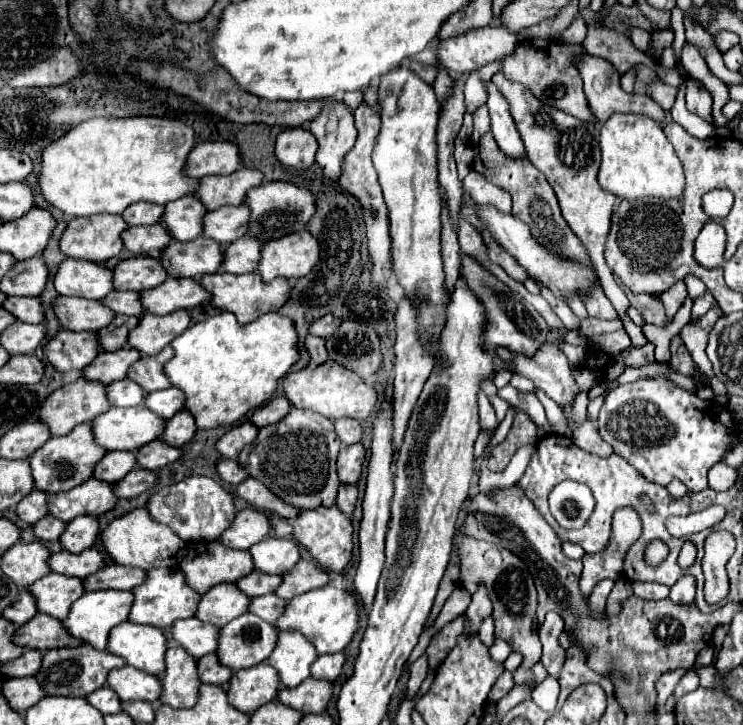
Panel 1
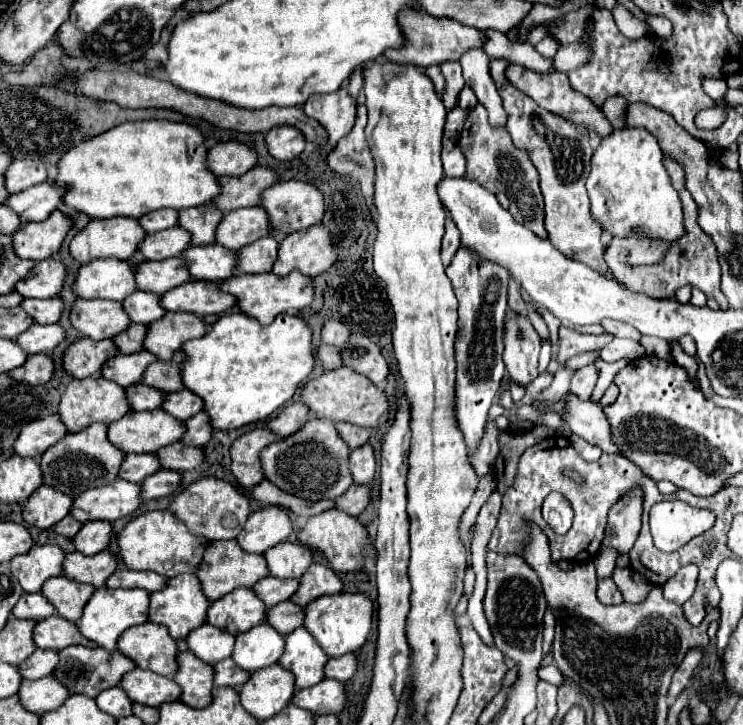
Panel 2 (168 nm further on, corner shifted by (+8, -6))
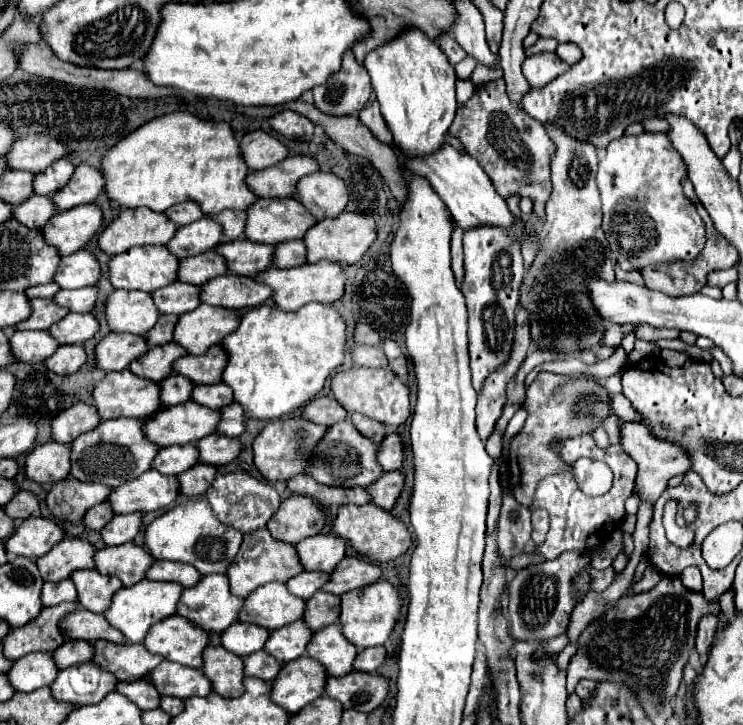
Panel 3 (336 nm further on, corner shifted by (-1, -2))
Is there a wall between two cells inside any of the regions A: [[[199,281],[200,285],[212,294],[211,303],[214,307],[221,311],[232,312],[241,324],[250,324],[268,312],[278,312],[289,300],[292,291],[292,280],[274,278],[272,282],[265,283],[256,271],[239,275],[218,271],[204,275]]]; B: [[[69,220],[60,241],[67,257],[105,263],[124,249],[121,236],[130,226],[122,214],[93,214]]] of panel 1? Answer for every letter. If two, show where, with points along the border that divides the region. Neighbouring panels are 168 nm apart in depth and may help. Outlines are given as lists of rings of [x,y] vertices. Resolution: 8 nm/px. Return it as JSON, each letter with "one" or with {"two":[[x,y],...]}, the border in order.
{"A":"one","B":"one"}

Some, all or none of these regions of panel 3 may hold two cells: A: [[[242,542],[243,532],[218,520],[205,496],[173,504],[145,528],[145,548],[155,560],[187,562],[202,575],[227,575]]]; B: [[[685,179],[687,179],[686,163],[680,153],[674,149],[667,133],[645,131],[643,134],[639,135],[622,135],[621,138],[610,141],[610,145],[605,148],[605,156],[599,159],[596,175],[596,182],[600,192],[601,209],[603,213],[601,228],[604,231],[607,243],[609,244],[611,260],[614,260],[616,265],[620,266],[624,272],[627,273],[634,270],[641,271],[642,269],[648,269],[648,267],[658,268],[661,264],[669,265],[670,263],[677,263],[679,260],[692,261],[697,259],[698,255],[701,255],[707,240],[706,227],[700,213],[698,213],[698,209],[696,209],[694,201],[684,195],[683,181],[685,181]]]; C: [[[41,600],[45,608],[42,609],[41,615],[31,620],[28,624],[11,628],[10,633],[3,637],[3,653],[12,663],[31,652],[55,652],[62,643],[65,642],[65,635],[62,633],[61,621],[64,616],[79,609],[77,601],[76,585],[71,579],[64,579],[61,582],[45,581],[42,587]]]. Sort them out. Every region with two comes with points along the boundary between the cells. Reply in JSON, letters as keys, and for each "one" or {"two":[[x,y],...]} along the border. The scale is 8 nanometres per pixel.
{"A":"one","B":"one","C":{"two":[[76,601],[64,601],[45,607]]}}

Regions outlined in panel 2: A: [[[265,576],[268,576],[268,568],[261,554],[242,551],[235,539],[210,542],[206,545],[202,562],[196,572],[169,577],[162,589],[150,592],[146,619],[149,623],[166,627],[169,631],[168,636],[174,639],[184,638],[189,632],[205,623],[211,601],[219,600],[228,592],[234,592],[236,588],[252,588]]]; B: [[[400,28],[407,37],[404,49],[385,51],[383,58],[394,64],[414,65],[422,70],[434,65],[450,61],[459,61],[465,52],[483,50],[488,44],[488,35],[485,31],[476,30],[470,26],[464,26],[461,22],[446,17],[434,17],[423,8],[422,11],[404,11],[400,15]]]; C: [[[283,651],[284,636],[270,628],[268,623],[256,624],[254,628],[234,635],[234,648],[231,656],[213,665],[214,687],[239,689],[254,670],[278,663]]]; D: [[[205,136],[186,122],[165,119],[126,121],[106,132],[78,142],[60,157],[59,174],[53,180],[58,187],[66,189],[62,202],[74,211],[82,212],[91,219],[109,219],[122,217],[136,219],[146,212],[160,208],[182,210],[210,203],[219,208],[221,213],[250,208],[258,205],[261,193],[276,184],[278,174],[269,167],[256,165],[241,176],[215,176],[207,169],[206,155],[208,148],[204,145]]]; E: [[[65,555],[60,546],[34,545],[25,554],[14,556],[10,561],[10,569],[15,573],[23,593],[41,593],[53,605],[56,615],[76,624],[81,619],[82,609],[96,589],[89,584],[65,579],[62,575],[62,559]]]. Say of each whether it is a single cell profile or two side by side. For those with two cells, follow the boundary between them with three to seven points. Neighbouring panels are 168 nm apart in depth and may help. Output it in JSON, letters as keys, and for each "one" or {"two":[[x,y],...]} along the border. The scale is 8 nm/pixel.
{"A":{"two":[[193,574],[199,582],[202,593],[210,601]]},"B":"one","C":{"two":[[230,657],[237,666],[250,672]]},"D":{"two":[[218,177],[216,179],[219,189],[211,199],[211,203]]},"E":{"two":[[62,575],[49,577],[41,585],[40,592]]}}

